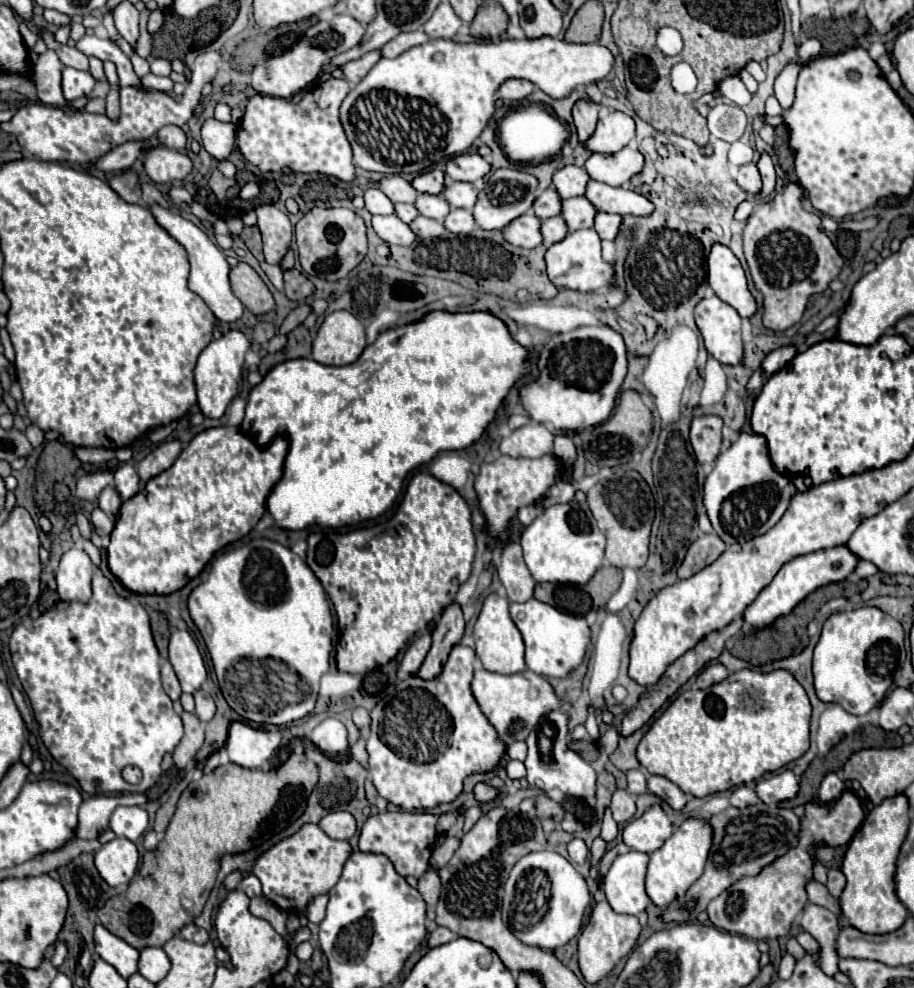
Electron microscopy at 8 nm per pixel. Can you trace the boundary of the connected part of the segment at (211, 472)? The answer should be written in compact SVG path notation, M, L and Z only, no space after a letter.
M213 427L193 437L177 461L161 475L147 481L145 489L121 503L107 547L109 571L121 585L141 595L171 595L195 579L209 559L223 547L247 535L265 513L265 499L281 479L287 439L277 437L267 449L259 449L239 427Z

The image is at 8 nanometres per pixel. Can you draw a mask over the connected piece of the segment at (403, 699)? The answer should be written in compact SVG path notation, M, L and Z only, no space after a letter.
M455 645L439 677L425 681L411 675L395 685L395 695L387 695L371 711L371 735L367 739L369 775L377 793L403 811L431 811L441 803L455 801L463 793L463 781L469 775L497 769L507 751L471 693L473 661L475 651L471 647Z

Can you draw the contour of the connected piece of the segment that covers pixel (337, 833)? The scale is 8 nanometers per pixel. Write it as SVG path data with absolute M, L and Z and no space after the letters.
M329 813L319 821L319 827L331 839L351 839L357 831L355 817L351 813Z

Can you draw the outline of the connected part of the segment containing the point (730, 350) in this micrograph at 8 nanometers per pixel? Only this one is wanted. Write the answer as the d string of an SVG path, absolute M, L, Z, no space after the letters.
M705 297L695 307L695 321L709 355L725 365L741 363L741 317L731 305L723 303L719 297Z

